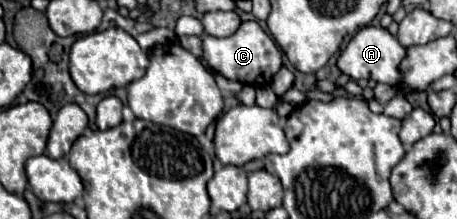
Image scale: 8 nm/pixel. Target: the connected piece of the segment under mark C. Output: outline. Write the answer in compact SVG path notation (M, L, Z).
M243 22L241 28L227 38L215 38L205 34L203 36L203 56L205 60L225 78L237 80L243 84L257 84L265 86L271 82L271 78L281 68L281 50L273 42L271 36L263 32L263 28L257 22Z

